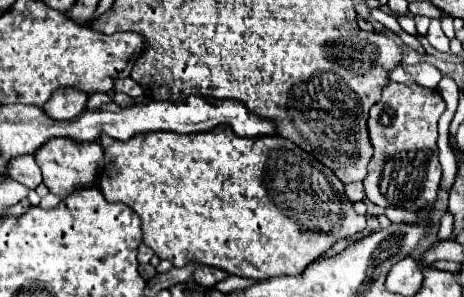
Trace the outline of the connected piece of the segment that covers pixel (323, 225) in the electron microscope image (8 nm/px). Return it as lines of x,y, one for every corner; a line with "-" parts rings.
217,126
213,130
201,132
201,134
177,134
177,132
143,132
127,142
113,140
105,134
101,134
99,144
105,152
105,168
99,178
101,194
107,202
123,202
135,210
135,214
141,218
141,230
143,230
143,244
149,246
161,260
173,262
173,266
185,266
191,260
197,260
207,266
221,268
229,274
247,276
247,278
273,278
283,274
301,274
307,264
317,260
321,254
325,254
337,240
347,238
351,234
363,232
365,228
365,216
355,214
351,200
343,192
343,182
337,180
337,176
325,168
317,158
301,150
297,144
293,144
287,138
281,136
255,136
255,138
239,138
231,128

